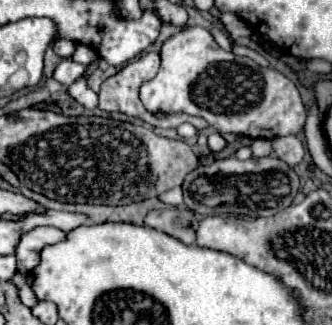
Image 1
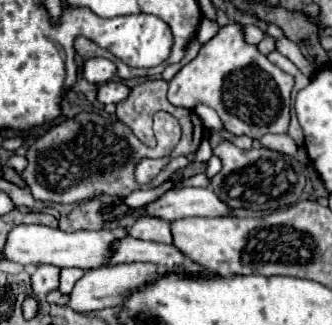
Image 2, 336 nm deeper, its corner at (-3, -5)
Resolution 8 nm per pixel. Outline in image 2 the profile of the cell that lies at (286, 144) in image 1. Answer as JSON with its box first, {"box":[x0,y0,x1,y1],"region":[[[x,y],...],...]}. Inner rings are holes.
{"box":[261,134,297,156],"region":[[[269,134],[269,136],[263,136],[261,144],[265,148],[269,148],[269,150],[277,150],[277,152],[287,154],[287,156],[295,156],[295,152],[297,152],[297,144],[293,142],[293,138],[289,134]]]}

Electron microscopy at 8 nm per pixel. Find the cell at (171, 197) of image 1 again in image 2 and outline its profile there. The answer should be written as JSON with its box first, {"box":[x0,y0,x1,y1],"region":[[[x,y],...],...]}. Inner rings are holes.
{"box":[31,264,61,300],"region":[[[49,264],[35,268],[35,272],[31,274],[31,284],[33,284],[33,294],[39,300],[45,300],[45,296],[49,292],[59,288],[59,272],[61,272],[61,268],[49,266]]]}

